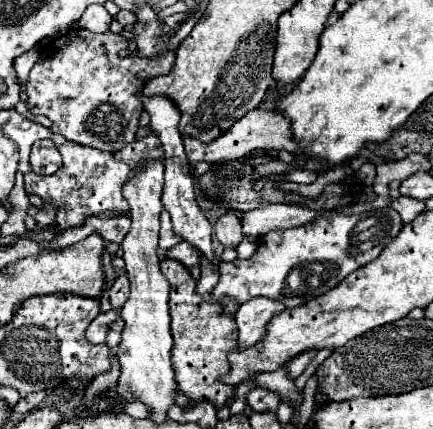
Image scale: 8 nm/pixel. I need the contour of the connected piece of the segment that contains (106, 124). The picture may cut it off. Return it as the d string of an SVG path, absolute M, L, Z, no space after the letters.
M71 29L68 35L54 39L52 47L40 53L40 59L30 71L26 83L28 109L34 115L46 115L52 121L50 129L62 133L70 141L78 141L80 145L96 147L100 151L120 151L136 137L138 119L142 113L142 103L136 97L136 93L140 91L140 87L144 87L148 79L170 73L174 65L172 51L156 59L142 59L142 57L118 57L122 49L126 49L126 39L112 31L92 33L85 29Z

